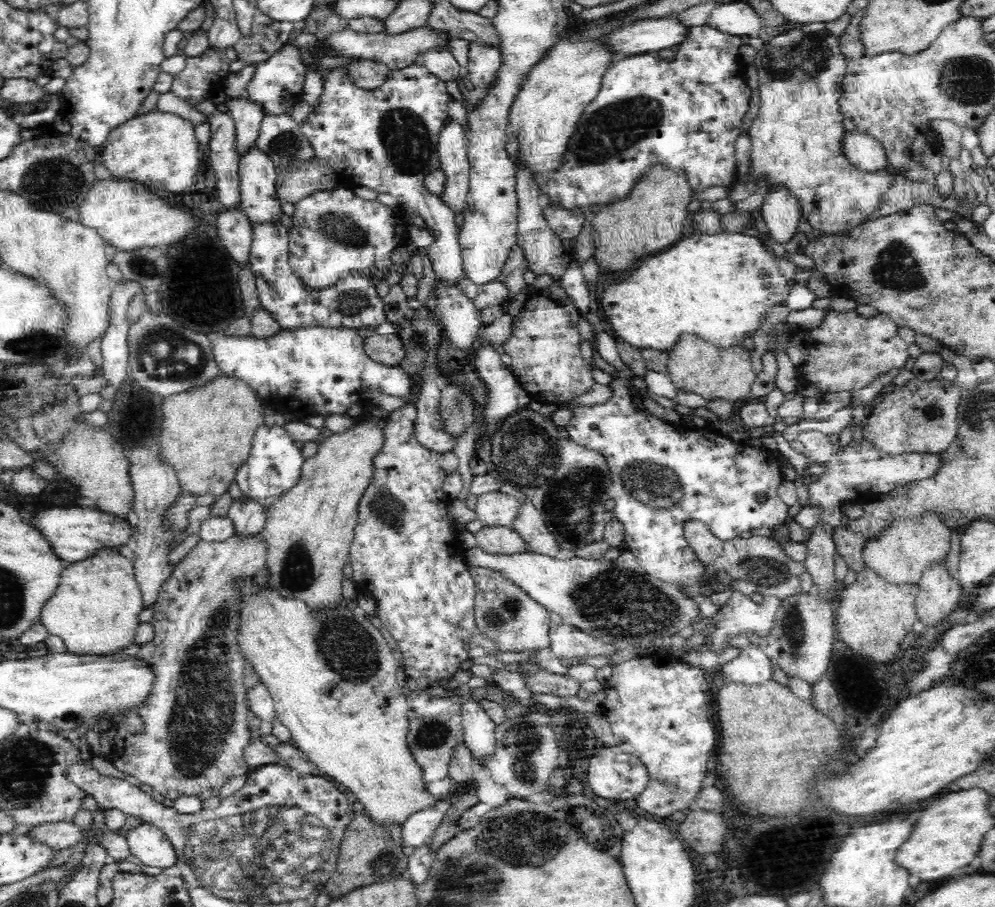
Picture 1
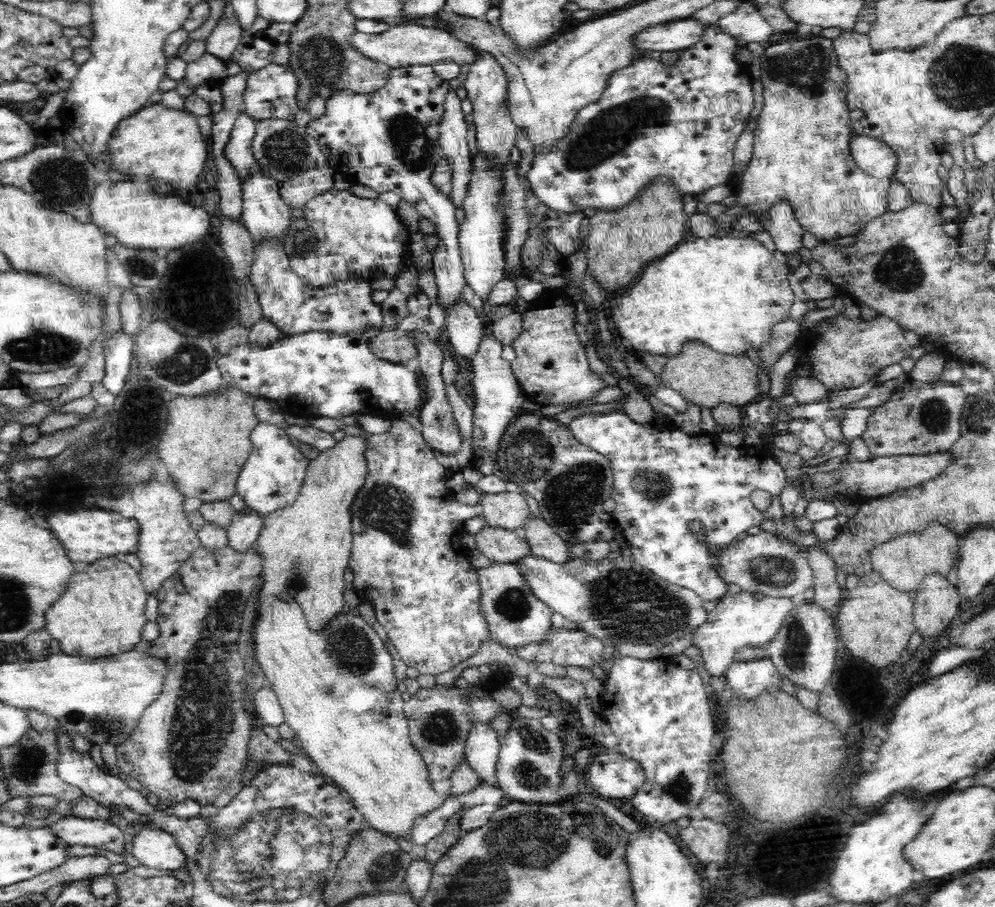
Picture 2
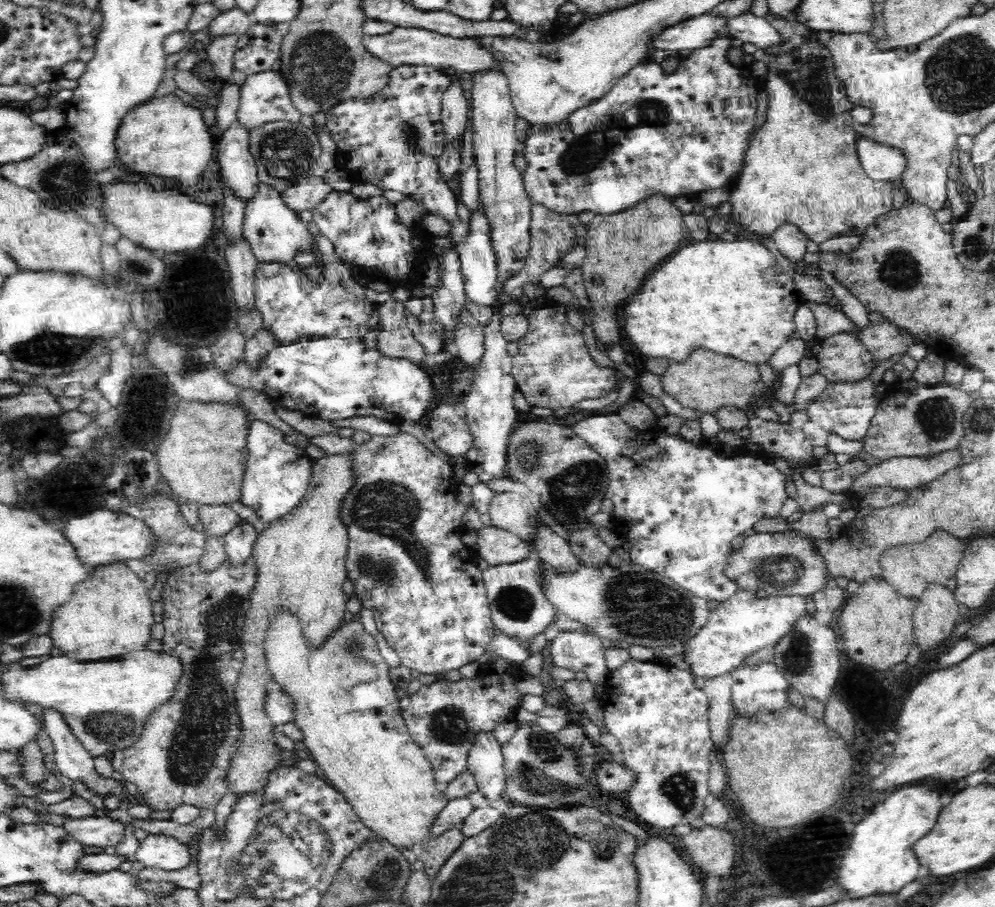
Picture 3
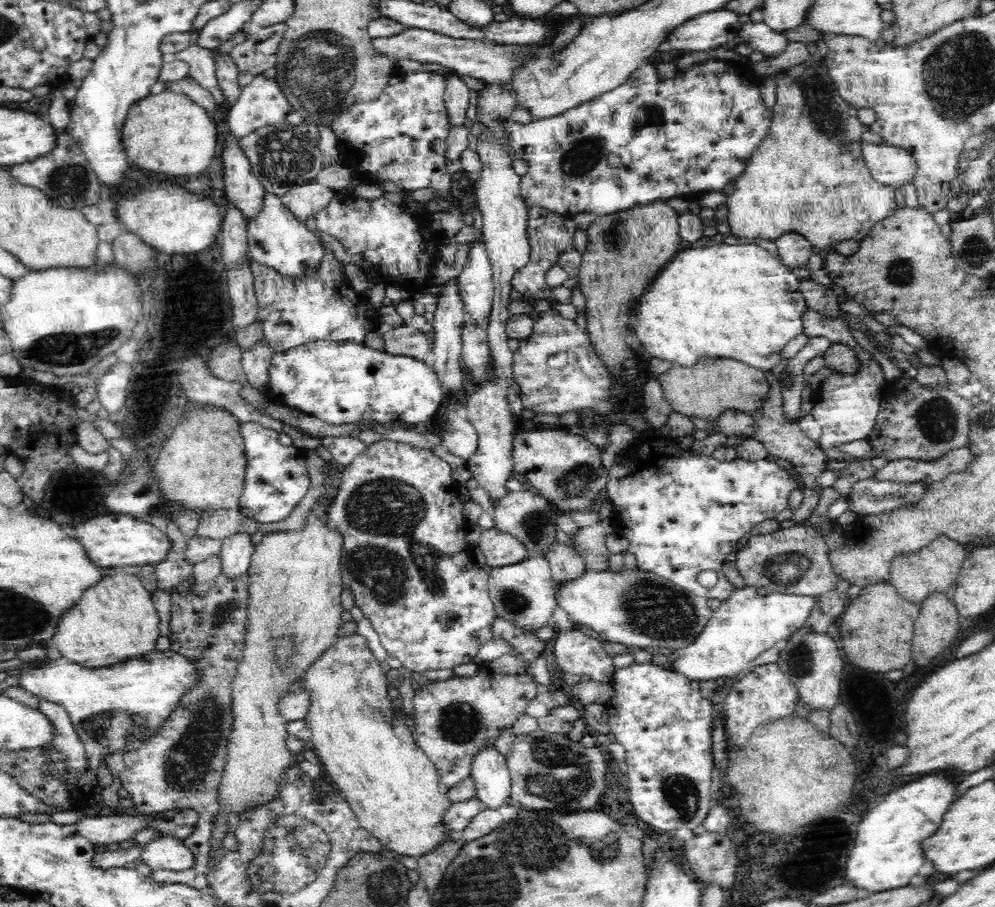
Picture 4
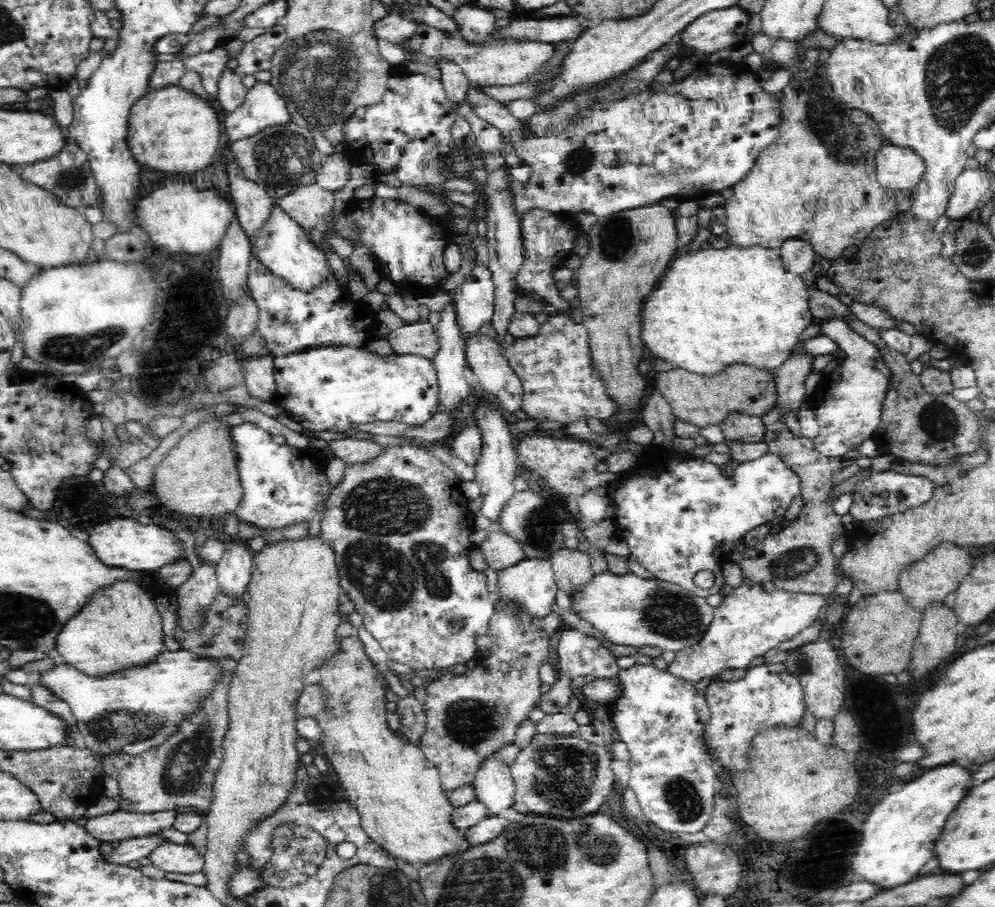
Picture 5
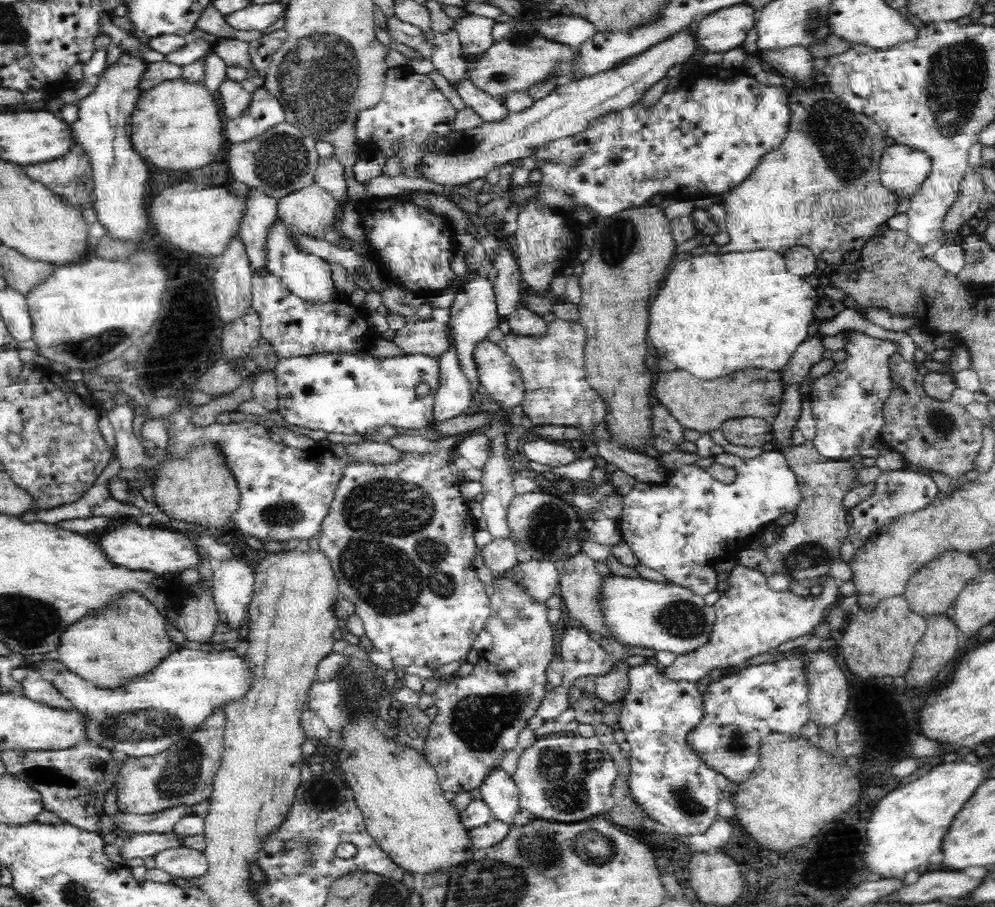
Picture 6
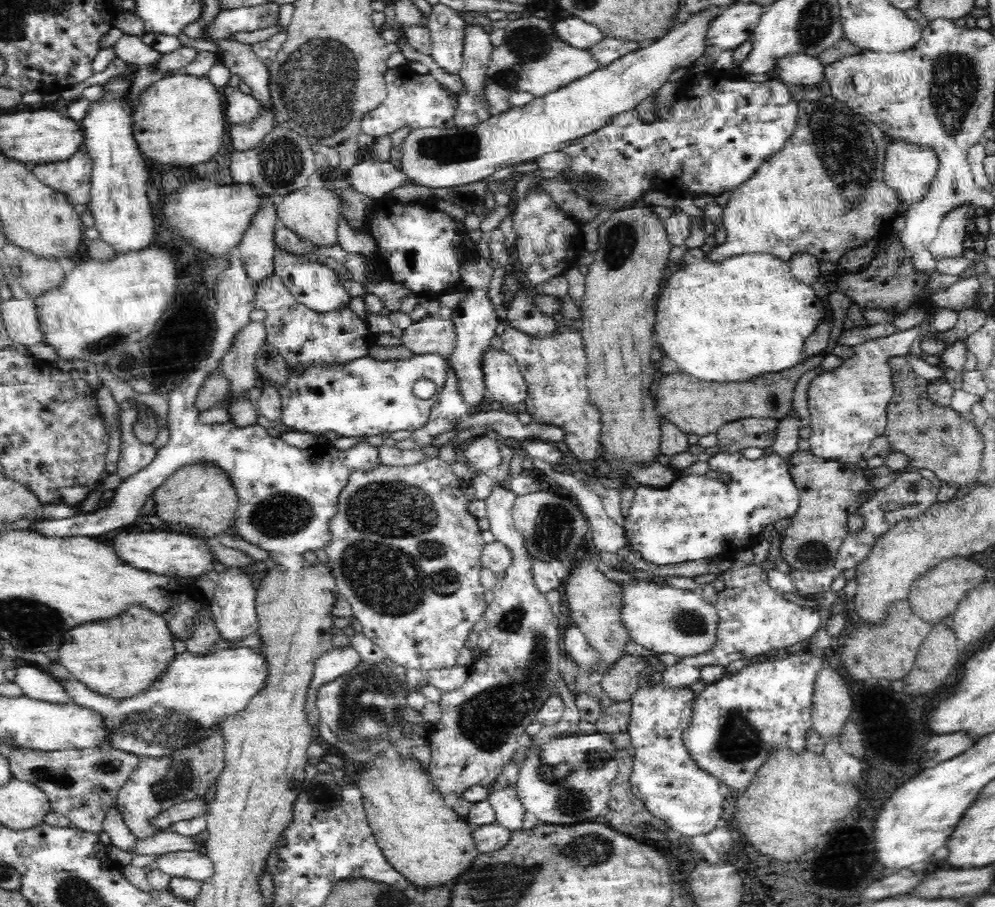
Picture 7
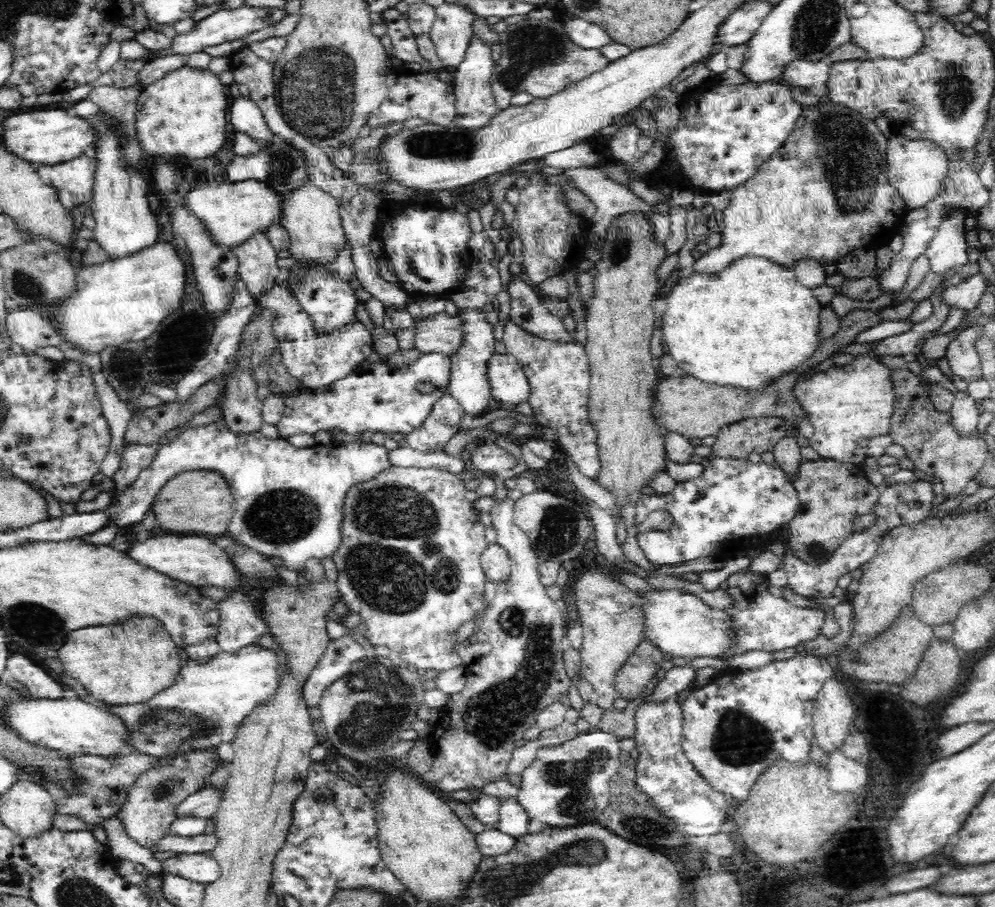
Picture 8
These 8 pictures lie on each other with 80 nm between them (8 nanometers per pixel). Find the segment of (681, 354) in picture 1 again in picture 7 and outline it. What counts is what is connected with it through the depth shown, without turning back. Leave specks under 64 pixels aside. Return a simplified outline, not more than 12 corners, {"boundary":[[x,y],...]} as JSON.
{"boundary":[[827,350],[780,372],[704,382],[663,374],[656,412],[687,434],[784,418]]}

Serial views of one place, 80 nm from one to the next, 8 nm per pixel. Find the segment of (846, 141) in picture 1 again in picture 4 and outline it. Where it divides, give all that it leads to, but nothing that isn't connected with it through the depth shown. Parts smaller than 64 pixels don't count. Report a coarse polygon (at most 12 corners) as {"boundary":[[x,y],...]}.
{"boundary":[[865,139],[873,180],[894,189],[913,184],[917,163],[904,148]]}

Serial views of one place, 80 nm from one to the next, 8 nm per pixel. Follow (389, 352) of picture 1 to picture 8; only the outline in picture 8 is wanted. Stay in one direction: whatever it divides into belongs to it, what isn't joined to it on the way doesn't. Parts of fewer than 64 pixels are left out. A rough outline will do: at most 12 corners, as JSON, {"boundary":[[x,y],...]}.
{"boundary":[[446,311],[414,325],[421,353],[460,348],[461,320]]}

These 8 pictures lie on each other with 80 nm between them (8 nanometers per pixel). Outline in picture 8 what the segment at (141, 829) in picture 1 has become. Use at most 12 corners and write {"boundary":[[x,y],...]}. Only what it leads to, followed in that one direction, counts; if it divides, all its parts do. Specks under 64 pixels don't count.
{"boundary":[[180,853],[162,871],[210,884],[220,865],[206,853]]}

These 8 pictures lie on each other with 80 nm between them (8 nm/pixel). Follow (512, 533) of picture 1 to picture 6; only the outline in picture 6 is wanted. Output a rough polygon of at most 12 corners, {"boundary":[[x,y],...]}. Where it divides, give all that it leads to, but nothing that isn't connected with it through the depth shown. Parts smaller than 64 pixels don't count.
{"boundary":[[494,538],[481,548],[496,577],[519,564],[512,538]]}

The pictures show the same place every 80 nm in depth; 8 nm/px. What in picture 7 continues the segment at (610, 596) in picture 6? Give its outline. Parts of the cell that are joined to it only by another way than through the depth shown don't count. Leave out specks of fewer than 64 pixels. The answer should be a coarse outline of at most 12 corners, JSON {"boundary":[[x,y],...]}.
{"boundary":[[622,587],[634,641],[679,659],[718,643],[718,611],[692,590]]}

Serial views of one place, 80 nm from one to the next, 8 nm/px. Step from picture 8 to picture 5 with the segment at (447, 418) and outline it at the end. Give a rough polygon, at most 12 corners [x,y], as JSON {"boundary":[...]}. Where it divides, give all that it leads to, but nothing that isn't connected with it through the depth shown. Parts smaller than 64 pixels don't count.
{"boundary":[[453,292],[436,324],[432,363],[439,410],[454,412],[472,393],[466,381]]}

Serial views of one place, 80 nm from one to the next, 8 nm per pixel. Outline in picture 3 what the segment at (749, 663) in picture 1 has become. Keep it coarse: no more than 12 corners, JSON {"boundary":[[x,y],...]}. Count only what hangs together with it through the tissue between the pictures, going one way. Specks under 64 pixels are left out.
{"boundary":[[773,662],[742,665],[731,704],[751,717],[790,704],[791,684]]}

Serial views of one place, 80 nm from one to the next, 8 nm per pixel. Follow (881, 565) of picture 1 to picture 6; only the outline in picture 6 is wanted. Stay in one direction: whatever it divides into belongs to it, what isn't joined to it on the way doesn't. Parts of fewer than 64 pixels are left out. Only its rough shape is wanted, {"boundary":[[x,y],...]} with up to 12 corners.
{"boundary":[[945,549],[908,578],[920,616],[945,613],[979,572],[971,554]]}

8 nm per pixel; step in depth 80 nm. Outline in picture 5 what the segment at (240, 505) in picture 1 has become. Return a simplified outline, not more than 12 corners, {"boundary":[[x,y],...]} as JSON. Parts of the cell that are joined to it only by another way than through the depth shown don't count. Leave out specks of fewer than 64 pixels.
{"boundary":[[230,542],[216,565],[219,588],[247,597],[253,557]]}

